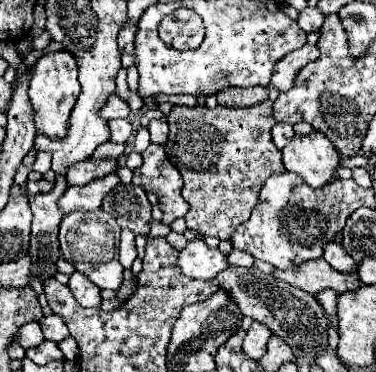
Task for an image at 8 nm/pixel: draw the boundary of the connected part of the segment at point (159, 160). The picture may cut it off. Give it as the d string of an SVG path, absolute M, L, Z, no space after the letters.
M151 143L143 151L143 165L133 171L133 183L147 187L159 197L159 207L163 211L161 223L171 225L189 211L189 203L181 197L181 173L171 165L161 145Z

